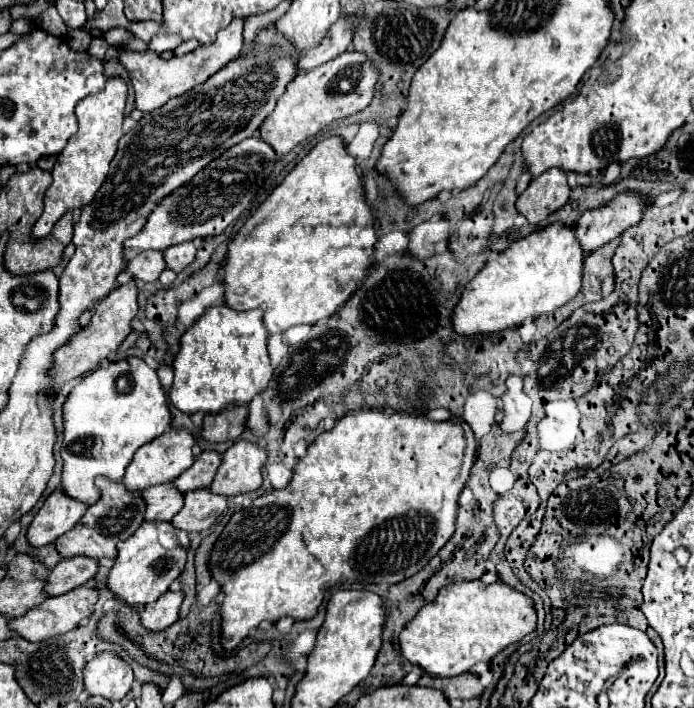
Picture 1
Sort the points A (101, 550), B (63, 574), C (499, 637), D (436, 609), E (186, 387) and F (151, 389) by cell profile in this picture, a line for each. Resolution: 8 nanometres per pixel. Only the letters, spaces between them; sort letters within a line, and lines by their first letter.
A
B
C D
E
F

